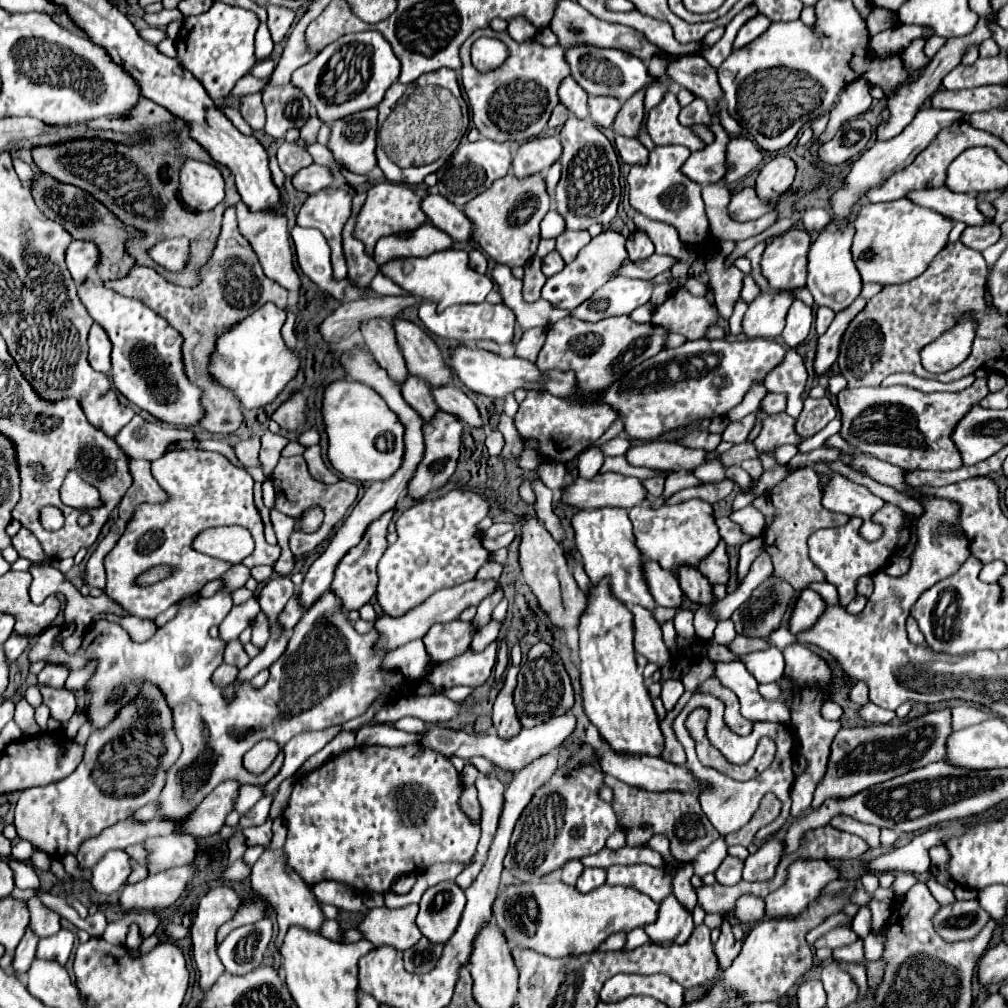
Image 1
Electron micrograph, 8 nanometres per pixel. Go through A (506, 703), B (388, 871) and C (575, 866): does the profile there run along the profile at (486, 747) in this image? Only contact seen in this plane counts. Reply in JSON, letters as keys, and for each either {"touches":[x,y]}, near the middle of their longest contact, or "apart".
{"A":{"touches":[506,738]},"B":{"touches":[434,749]},"C":"apart"}

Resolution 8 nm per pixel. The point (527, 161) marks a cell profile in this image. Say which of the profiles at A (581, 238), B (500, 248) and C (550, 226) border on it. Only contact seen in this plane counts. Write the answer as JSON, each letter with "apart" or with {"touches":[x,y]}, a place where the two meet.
{"A":"apart","B":{"touches":[525,177]},"C":"apart"}

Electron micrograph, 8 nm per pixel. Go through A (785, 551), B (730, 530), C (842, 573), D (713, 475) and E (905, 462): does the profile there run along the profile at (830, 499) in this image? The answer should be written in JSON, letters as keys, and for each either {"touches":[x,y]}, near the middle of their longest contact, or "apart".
{"A":{"touches":[828,508]},"B":"apart","C":{"touches":[876,510]},"D":"apart","E":"apart"}

